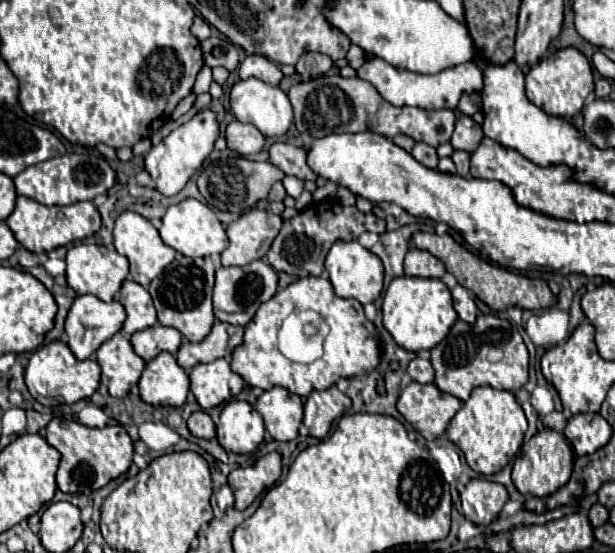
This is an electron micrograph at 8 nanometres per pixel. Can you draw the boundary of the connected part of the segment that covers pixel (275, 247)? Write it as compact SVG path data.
M326 201L326 203L314 203L300 211L296 217L288 219L282 223L282 229L278 237L272 241L272 247L268 251L268 261L276 271L284 271L294 277L308 277L308 275L320 275L324 271L324 259L326 253L330 251L332 243L336 239L344 241L354 241L358 239L364 231L372 233L384 233L386 223L384 219L372 215L372 213L362 213L356 207L344 207L336 201Z

